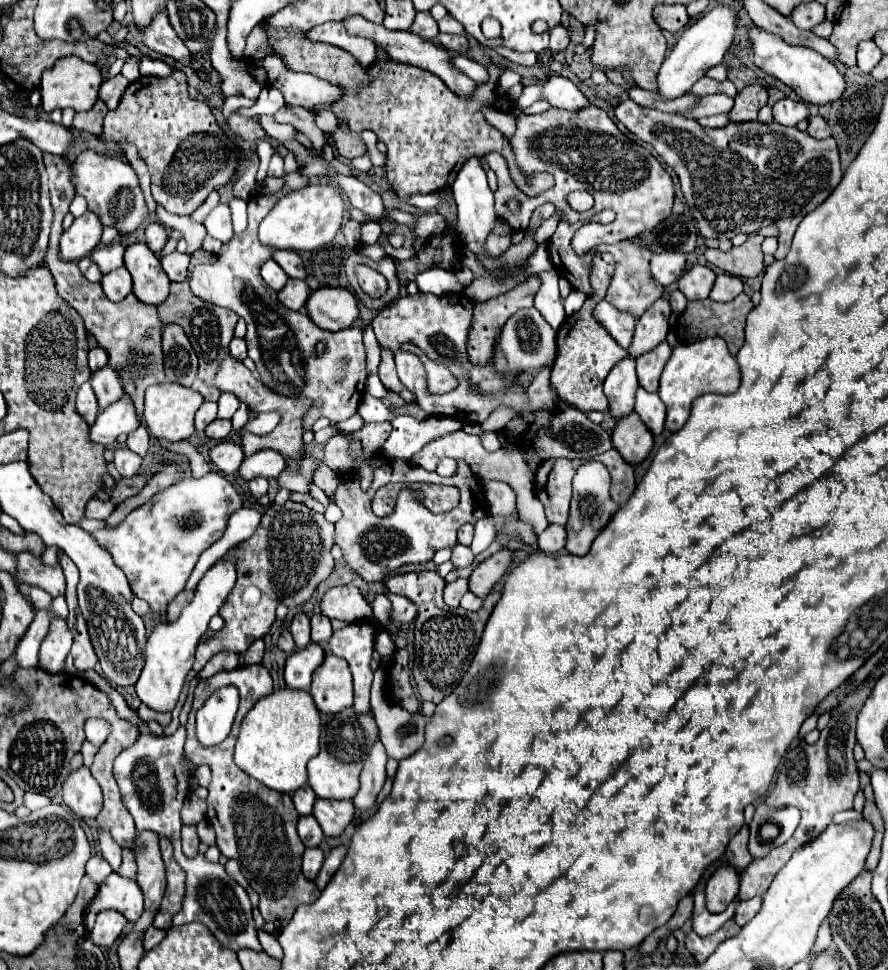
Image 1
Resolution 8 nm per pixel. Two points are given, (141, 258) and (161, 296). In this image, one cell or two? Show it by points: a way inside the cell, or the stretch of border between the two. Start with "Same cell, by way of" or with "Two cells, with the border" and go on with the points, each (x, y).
Same cell, by way of (151, 275)

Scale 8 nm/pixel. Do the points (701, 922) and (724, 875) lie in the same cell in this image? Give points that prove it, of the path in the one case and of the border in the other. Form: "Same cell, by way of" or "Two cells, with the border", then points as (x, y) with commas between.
Two cells, with the border (706, 880), (705, 902), (706, 909), (709, 912), (715, 914), (724, 912), (731, 902), (737, 900)

